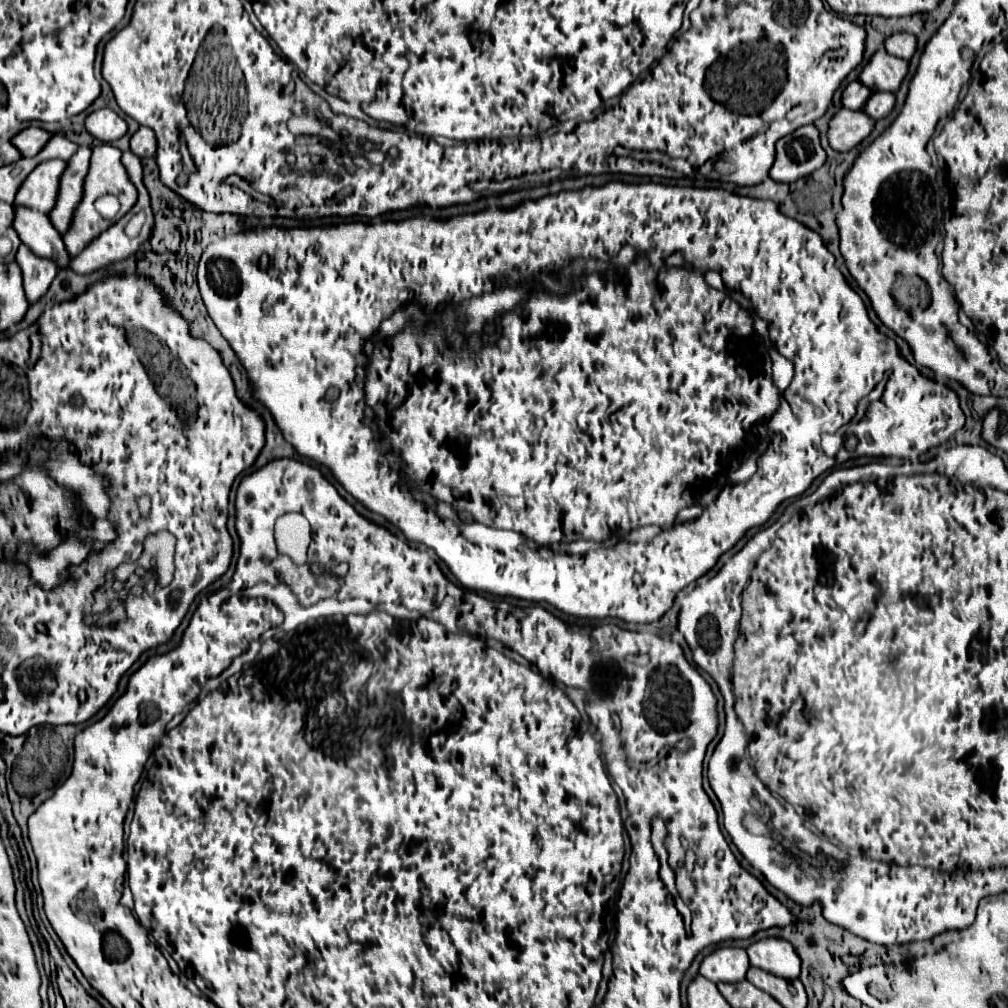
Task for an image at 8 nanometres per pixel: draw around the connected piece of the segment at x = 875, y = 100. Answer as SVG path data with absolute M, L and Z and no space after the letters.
M871 92L867 104L863 106L863 112L867 112L867 116L871 116L873 120L879 120L891 112L893 104L895 96L891 92Z

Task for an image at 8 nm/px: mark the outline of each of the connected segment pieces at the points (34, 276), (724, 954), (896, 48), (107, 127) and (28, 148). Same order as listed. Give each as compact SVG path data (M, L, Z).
M25 244L17 250L17 264L23 270L23 286L27 300L35 304L51 286L53 278L57 276L57 264L47 258L35 256Z
M719 948L701 962L699 974L715 984L717 982L735 984L745 978L749 966L751 964L743 948Z
M891 34L887 40L885 40L885 50L891 54L891 56L897 56L897 58L903 58L903 60L909 60L915 52L915 36L913 34Z
M103 108L103 110L95 110L85 118L85 128L87 132L101 140L101 142L115 142L119 140L125 132L127 132L127 124L123 118L119 118L113 110Z
M25 128L11 138L11 144L21 152L23 158L31 158L43 148L43 144L47 144L49 138L51 134L41 128Z

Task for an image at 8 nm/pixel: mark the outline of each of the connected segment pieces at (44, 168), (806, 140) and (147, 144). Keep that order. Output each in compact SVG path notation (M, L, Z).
M45 160L43 164L39 164L21 184L15 196L15 204L23 204L27 208L47 214L55 204L59 176L63 170L65 170L63 160Z
M813 124L801 126L777 142L775 164L769 176L779 182L795 182L823 166L823 162L825 150L821 148L817 128Z
M141 126L141 128L131 136L129 148L131 148L131 152L133 152L135 156L139 156L139 158L155 156L157 142L155 142L155 134L153 134L153 130Z

